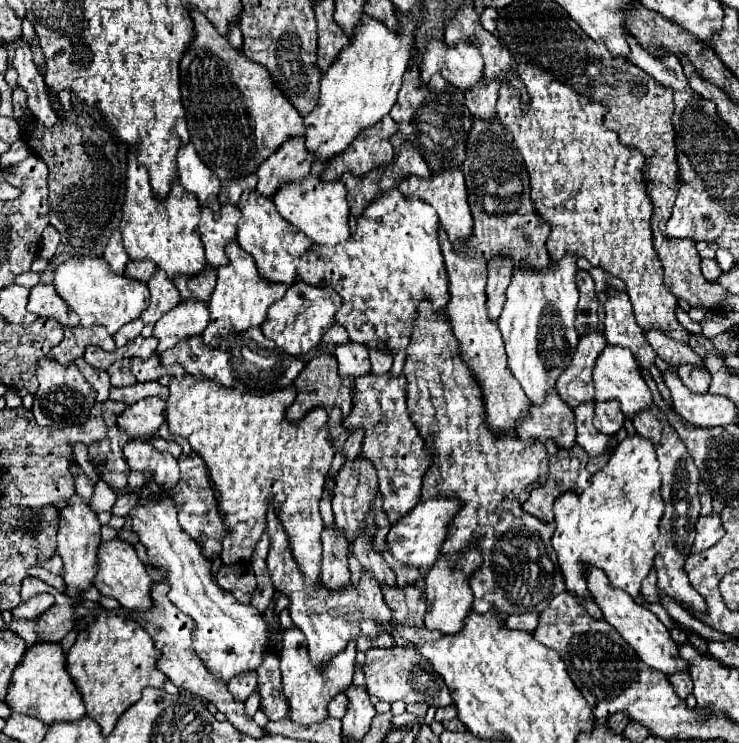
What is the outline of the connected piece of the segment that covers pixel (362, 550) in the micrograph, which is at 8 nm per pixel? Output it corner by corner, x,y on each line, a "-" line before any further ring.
354,540
354,548
350,548
350,552
348,552
348,562
350,562
350,574
352,574
354,586
358,584
360,576
366,568
374,572
376,580
380,580
388,586
396,586
394,572
390,570
390,566
382,558
382,554
374,550
372,540

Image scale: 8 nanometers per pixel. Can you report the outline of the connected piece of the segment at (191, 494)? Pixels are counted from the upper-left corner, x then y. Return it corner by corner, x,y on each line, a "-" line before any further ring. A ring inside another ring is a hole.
182,454
178,458
180,464
180,482
170,488
170,496
176,500
176,508
178,508
178,520
182,522
182,530
190,536
194,536
194,540
198,540
198,544
202,544
202,554
212,560
214,554
220,556
222,552
222,536
226,534
226,526
220,518
220,514
216,514
216,498
214,498
214,490
208,484
208,476
206,476
206,464
198,458
198,454

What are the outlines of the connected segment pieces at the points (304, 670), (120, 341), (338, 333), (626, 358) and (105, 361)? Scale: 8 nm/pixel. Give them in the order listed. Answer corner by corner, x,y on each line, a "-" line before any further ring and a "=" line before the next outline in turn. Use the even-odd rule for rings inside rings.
288,628
282,632
282,656
280,656
280,670
282,670
282,684
284,694
290,704
290,720
296,724
316,724
328,718
326,706
328,702
342,690
346,690
352,684
354,674
354,658
356,658
356,642
350,640
346,646
346,652
340,652
326,664
326,672
318,672
314,664
310,664
310,656
306,652
306,638
298,628
=
136,318
136,320
124,324
124,326
114,334
116,346
118,346
118,348
120,348
120,346
126,346
130,340
134,340
134,338
142,332
142,328
144,328
144,324
142,324
140,318
=
334,322
334,324
326,330
326,334
322,336
322,340
328,342
328,344
344,344
344,342
348,342
348,332
346,332
338,322
=
606,344
606,348
602,350
602,354
598,356
598,360
594,362
594,392
596,392
596,400
618,400
622,404
622,412
626,418
634,418
636,412
648,408
652,404
652,394
638,370
638,364
632,356
630,350
622,348
622,346
612,346
=
90,344
90,346
86,346
84,358
86,358
86,362
88,362
92,368
106,370
106,368
116,360
116,354
114,354
114,352
106,352
106,350

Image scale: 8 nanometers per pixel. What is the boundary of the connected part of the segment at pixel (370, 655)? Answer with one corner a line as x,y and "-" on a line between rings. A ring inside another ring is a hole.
414,644
400,648
370,648
366,652
366,660
364,660
364,674
366,674
366,690
368,694
376,696
378,700
384,702
396,702
396,700
404,700
404,702
426,702
428,706
450,706
452,704
452,696
448,686
444,684
442,676
438,672
432,670
430,662
420,656
418,648

